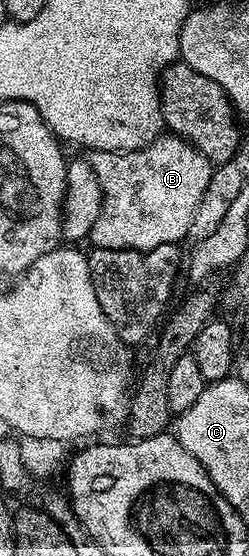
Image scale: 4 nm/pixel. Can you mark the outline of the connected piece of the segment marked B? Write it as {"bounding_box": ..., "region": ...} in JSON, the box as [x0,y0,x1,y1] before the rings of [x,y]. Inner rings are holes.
{"bounding_box":[89,135,213,251],"region":[[[160,135],[145,147],[128,153],[97,149],[90,154],[89,160],[103,192],[103,206],[97,215],[97,221],[93,223],[89,238],[90,244],[97,249],[146,251],[153,247],[182,242],[189,231],[193,211],[200,203],[201,195],[205,194],[213,172],[213,163],[205,159],[205,155],[201,155],[197,146],[189,144],[183,137],[174,135]]]}

